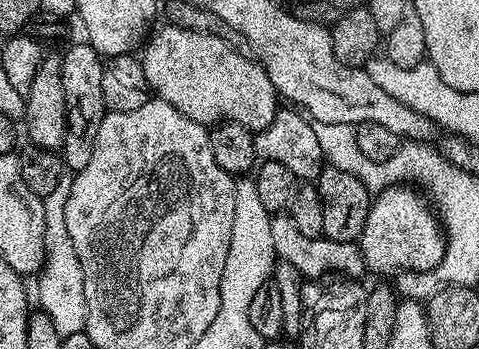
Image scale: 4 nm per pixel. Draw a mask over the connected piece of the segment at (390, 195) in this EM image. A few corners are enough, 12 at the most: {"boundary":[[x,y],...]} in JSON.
{"boundary":[[419,188],[375,194],[365,270],[429,273],[444,231]]}

